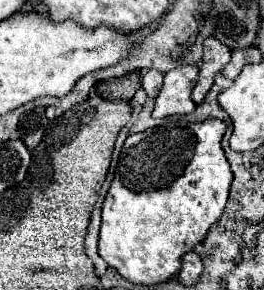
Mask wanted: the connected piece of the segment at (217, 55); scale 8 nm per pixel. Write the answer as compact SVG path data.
M208 37L204 41L204 59L200 65L200 75L196 87L192 89L192 99L196 105L202 103L206 93L214 85L214 77L230 63L230 53L232 51L226 45L222 45L216 37Z

